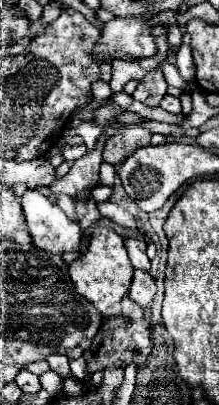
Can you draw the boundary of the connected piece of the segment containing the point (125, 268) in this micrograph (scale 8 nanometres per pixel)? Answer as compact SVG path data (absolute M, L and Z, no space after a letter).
M94 227L90 233L88 251L70 263L68 273L70 273L70 279L76 287L76 291L84 299L92 301L104 319L120 315L120 311L122 311L120 301L124 295L128 295L128 287L132 283L132 265L130 265L124 241L114 229Z

